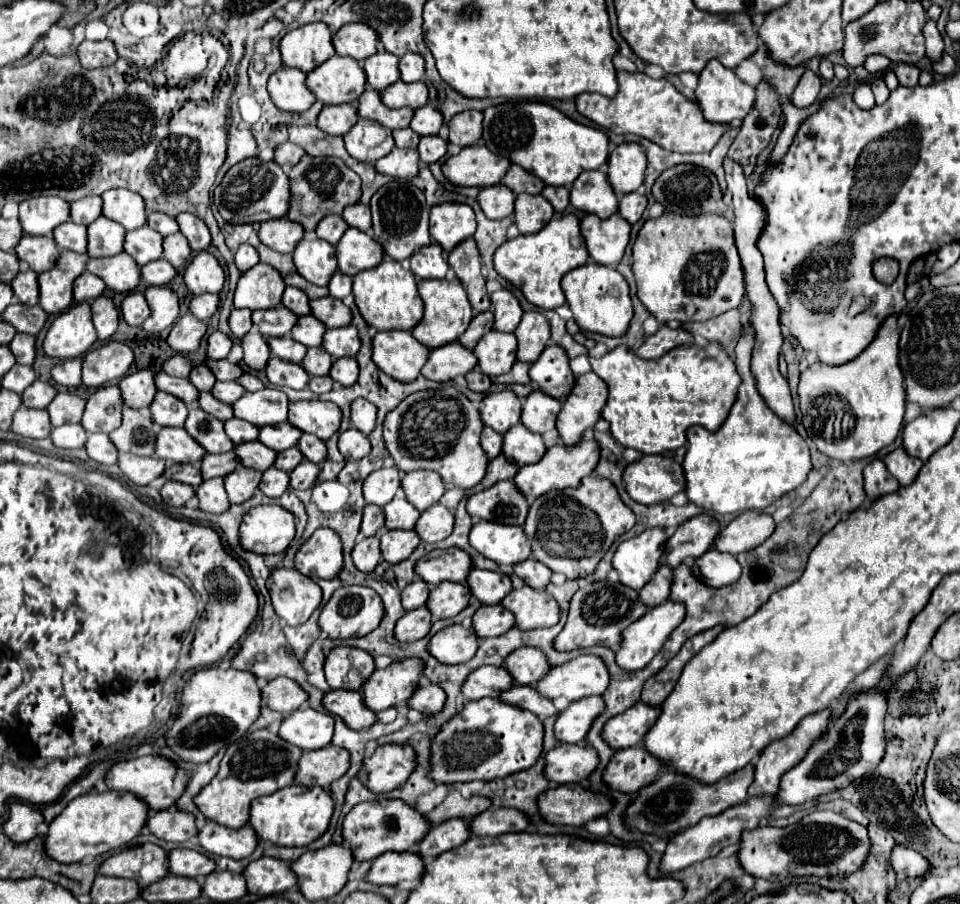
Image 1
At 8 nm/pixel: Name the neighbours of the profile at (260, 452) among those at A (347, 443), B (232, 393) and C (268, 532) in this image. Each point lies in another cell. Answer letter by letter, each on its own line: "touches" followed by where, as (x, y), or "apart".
A: apart
B: apart
C: apart

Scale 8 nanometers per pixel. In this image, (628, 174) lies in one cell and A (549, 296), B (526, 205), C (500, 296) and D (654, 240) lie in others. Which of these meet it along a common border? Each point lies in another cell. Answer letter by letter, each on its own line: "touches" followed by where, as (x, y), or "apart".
A: apart
B: apart
C: apart
D: apart

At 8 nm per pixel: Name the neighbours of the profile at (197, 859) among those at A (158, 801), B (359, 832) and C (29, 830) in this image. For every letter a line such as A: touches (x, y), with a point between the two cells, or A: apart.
A: apart
B: apart
C: apart

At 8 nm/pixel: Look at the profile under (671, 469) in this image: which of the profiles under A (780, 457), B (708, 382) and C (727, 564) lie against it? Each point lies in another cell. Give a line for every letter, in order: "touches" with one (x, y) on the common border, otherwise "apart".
A: touches (684, 476)
B: touches (653, 454)
C: apart

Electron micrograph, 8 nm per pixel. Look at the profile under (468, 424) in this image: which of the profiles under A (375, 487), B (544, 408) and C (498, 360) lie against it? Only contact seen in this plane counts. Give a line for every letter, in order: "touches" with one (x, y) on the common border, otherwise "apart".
A: touches (395, 466)
B: apart
C: apart

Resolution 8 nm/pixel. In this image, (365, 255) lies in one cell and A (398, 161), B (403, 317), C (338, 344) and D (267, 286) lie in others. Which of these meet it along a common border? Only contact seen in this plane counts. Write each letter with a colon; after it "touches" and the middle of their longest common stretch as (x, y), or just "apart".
A: apart
B: touches (369, 267)
C: apart
D: apart

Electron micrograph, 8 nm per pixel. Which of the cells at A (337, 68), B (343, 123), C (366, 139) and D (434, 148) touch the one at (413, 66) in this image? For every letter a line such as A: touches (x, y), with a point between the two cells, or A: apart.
A: apart
B: apart
C: apart
D: apart

